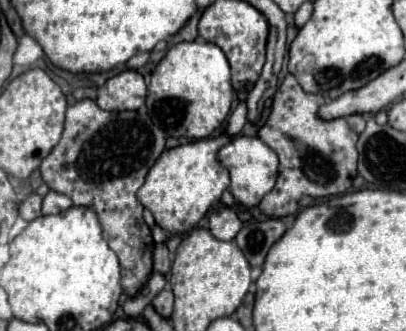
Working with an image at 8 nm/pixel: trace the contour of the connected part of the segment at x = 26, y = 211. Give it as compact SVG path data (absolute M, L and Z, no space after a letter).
M32 193L22 201L18 211L20 211L20 217L32 221L32 219L40 217L40 207L42 207L42 197L38 193Z

